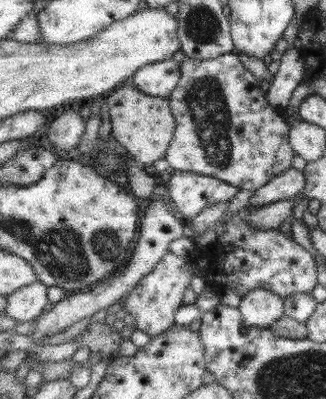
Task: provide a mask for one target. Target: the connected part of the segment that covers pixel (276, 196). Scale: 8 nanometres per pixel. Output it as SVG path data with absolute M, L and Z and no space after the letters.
M289 168L274 178L269 184L266 184L250 198L249 206L260 208L281 202L282 200L292 200L295 196L304 193L307 184L307 179L304 171L296 168Z

